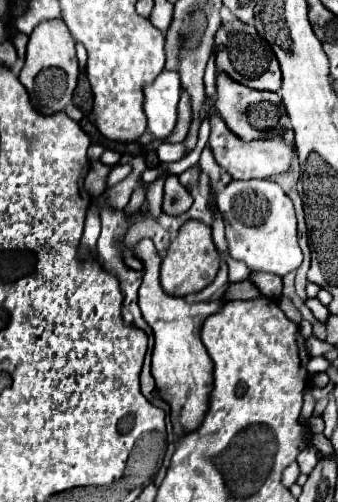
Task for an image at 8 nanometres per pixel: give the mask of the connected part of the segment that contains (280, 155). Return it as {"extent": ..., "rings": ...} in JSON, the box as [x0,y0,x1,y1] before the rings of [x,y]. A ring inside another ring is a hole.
{"extent":[209,114,293,180],"rings":[[[217,114],[211,116],[211,136],[209,136],[209,146],[213,150],[213,156],[221,168],[225,168],[235,180],[249,180],[249,178],[271,178],[281,172],[287,172],[293,162],[293,148],[273,136],[273,138],[259,138],[253,142],[241,142],[231,130],[227,130],[225,122]]]}

